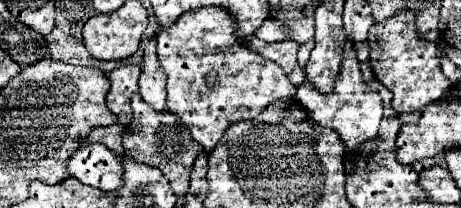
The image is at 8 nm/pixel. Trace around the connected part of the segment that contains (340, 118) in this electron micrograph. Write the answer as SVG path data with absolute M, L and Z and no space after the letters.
M351 42L345 44L341 68L343 70L335 80L335 92L333 94L327 94L327 96L319 94L311 82L303 82L297 88L295 98L297 98L297 102L303 104L303 108L313 116L313 120L319 126L335 130L341 136L343 144L349 150L355 150L359 144L373 140L377 136L379 122L383 118L383 102L381 102L381 96L375 90L371 90L371 86L367 82L363 82L361 68L359 68L359 62L357 62L357 56L355 56Z

